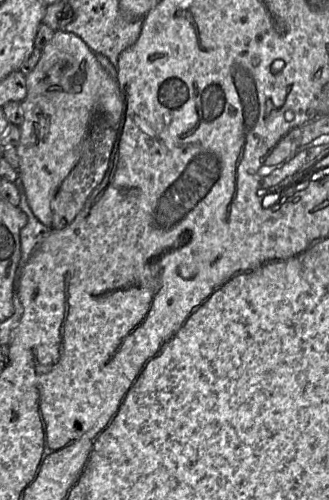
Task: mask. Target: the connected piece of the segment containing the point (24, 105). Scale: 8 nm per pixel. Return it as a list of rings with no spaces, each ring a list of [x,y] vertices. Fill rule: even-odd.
[[[55,30],[51,41],[42,49],[37,65],[26,76],[26,87],[26,97],[20,103],[24,119],[20,125],[20,139],[16,146],[20,159],[17,170],[31,210],[40,222],[51,228],[52,200],[63,180],[79,161],[83,141],[92,124],[97,118],[103,118],[110,126],[118,128],[124,99],[117,79],[112,78],[101,66],[88,45],[79,36],[63,30]]]

